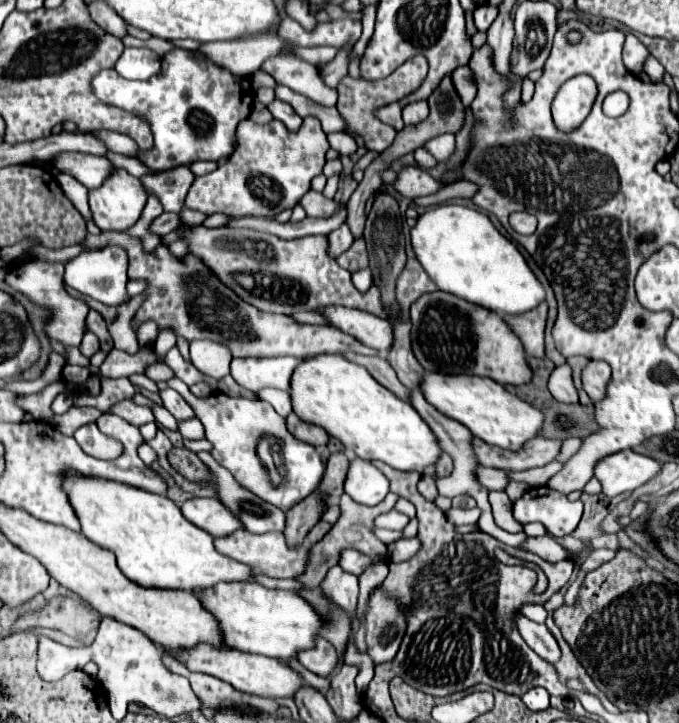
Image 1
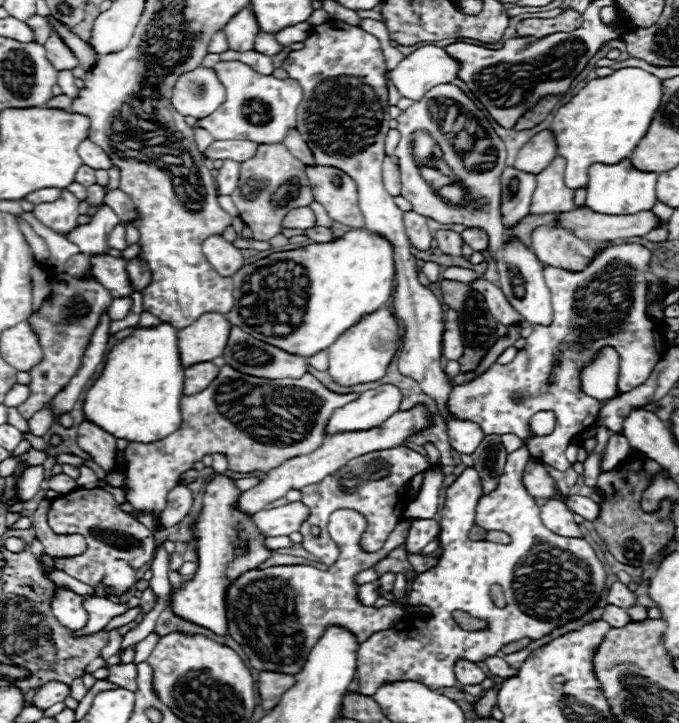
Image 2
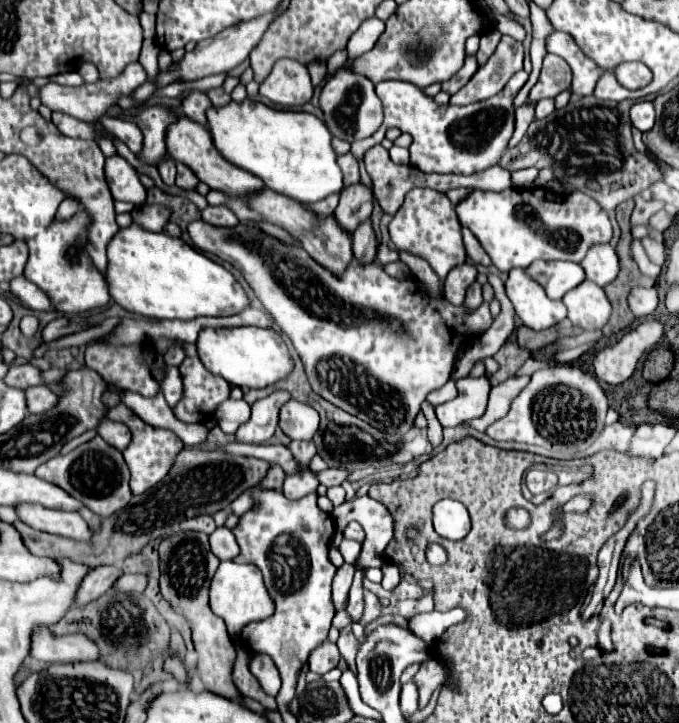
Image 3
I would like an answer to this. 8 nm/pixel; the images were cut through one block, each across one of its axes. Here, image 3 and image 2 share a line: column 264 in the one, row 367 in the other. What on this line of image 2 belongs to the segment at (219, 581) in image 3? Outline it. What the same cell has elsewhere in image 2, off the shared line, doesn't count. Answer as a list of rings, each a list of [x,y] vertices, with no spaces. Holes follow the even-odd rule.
[[[604,348],[602,350],[602,354],[588,366],[588,368],[584,368],[584,372],[582,372],[582,388],[584,388],[584,392],[588,394],[588,396],[596,396],[598,400],[610,400],[610,398],[616,398],[618,394],[616,394],[616,380],[618,380],[618,354],[616,354],[616,350],[612,350],[612,348]]]

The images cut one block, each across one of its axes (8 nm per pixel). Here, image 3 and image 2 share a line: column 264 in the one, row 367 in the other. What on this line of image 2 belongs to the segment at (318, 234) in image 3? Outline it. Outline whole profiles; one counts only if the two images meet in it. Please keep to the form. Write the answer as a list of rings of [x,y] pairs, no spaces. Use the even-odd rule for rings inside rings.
[[[200,362],[192,364],[192,368],[186,368],[186,384],[184,384],[184,394],[196,394],[202,392],[212,384],[212,380],[218,376],[220,368],[212,362]]]

